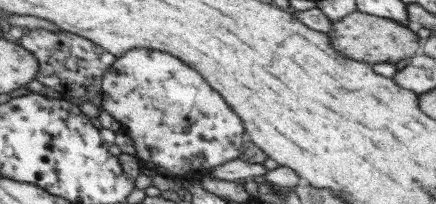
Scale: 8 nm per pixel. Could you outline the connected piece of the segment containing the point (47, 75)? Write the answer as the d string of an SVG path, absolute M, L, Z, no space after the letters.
M42 28L30 30L20 42L26 50L33 52L39 62L36 80L47 88L57 90L62 98L90 98L96 106L101 100L101 84L107 68L117 59L113 54L95 45L91 40L66 31L50 32Z

